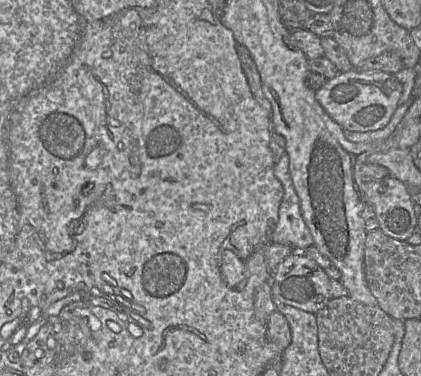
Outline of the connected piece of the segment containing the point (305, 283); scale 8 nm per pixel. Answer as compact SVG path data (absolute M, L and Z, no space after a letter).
M293 252L275 269L271 279L271 293L275 303L282 303L295 308L317 313L331 299L330 278L325 271L303 252Z

